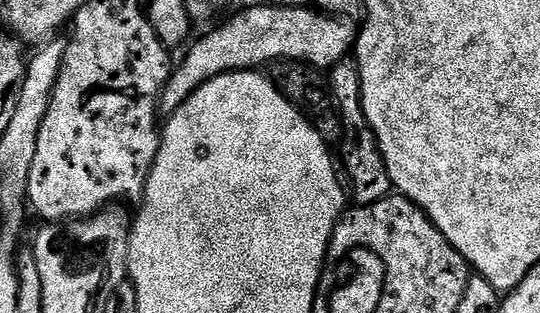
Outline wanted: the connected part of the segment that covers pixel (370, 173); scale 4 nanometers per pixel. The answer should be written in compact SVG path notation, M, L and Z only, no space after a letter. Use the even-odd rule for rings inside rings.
M345 59L332 66L326 80L332 90L332 97L336 101L336 108L340 114L342 132L338 142L338 148L340 148L338 161L342 166L343 176L346 181L346 176L348 176L349 182L347 181L347 184L350 186L351 196L352 193L356 196L355 204L357 206L373 205L389 197L393 192L394 186L390 179L390 171L384 162L382 151L376 142L376 136L368 128L368 120L364 114L364 108L360 106L362 103L360 68L356 66L355 60ZM350 184L352 184L352 189Z

